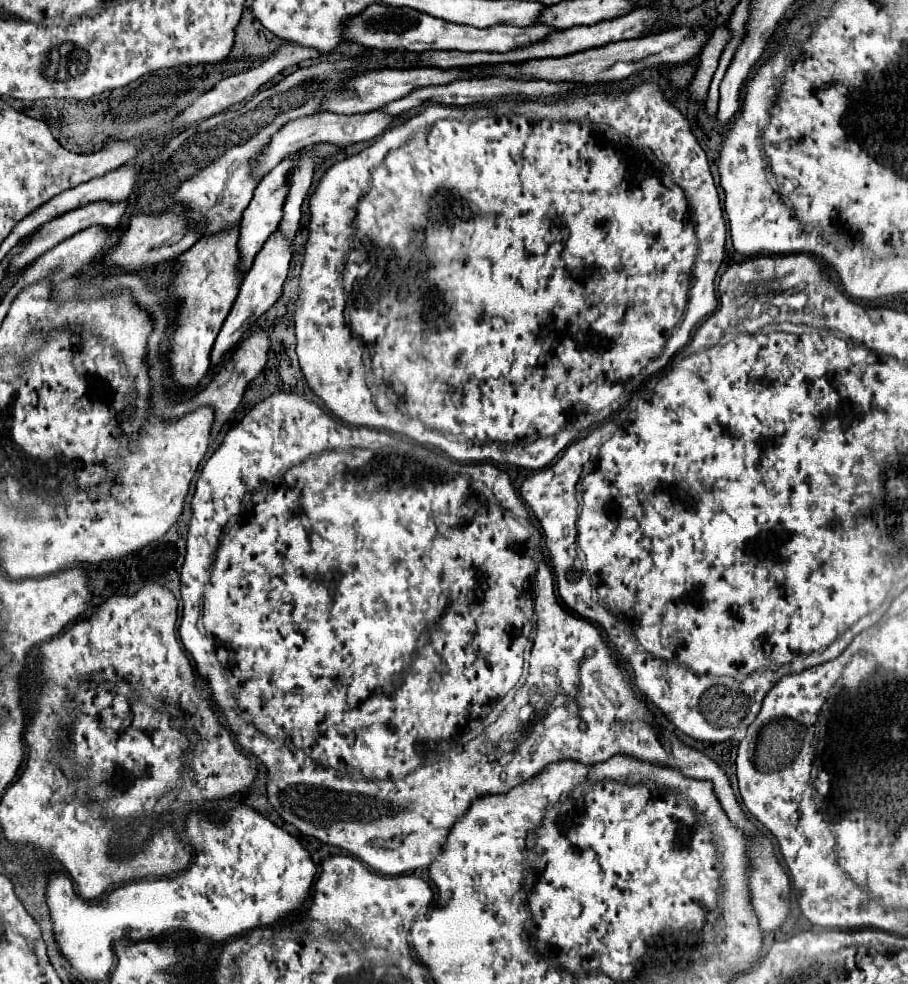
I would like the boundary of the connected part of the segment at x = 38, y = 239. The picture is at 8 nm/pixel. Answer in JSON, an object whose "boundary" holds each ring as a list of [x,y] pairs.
{"boundary":[[[94,201],[94,203],[82,205],[82,207],[78,207],[78,209],[72,209],[72,211],[64,213],[64,215],[52,219],[50,223],[46,223],[44,227],[40,227],[38,233],[34,233],[34,235],[30,237],[26,251],[24,251],[20,257],[14,257],[14,261],[10,263],[10,273],[16,271],[16,269],[26,267],[26,265],[32,263],[34,259],[38,259],[42,253],[46,253],[48,249],[56,247],[60,241],[72,237],[74,233],[78,233],[78,231],[82,231],[82,229],[86,229],[86,227],[92,227],[92,225],[106,225],[106,227],[112,227],[112,229],[118,227],[122,215],[126,213],[126,209],[128,209],[128,201],[116,201],[116,203],[110,203],[110,201]]]}

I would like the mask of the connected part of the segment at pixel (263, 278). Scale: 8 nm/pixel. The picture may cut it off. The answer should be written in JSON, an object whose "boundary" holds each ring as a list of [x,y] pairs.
{"boundary":[[[278,229],[278,231],[274,231],[266,239],[264,247],[258,251],[258,255],[256,255],[250,271],[246,273],[246,277],[244,277],[244,281],[240,285],[240,293],[238,293],[238,297],[236,297],[236,301],[234,301],[234,305],[232,305],[232,309],[230,309],[230,313],[228,313],[222,329],[220,329],[220,333],[216,337],[216,343],[214,343],[214,349],[212,349],[212,365],[218,365],[220,359],[222,359],[222,355],[226,351],[230,351],[244,337],[244,333],[252,327],[252,323],[264,311],[268,311],[274,305],[274,301],[280,297],[282,283],[286,279],[290,259],[292,259],[292,241],[288,241],[284,237],[284,233]]]}

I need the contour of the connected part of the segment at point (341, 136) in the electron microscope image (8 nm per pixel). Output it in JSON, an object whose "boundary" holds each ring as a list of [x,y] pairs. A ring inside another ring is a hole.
{"boundary":[[[370,111],[370,113],[354,113],[354,115],[338,115],[338,113],[318,113],[318,117],[302,117],[302,121],[290,121],[290,125],[284,125],[270,141],[270,145],[264,149],[262,157],[258,159],[258,175],[266,175],[272,171],[286,155],[308,149],[310,145],[318,143],[330,143],[340,149],[346,149],[352,143],[358,141],[372,141],[374,137],[382,135],[398,117],[384,113],[384,111]]]}

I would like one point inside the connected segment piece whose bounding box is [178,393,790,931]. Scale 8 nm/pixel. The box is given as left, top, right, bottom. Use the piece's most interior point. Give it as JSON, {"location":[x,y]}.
{"location":[419,566]}

